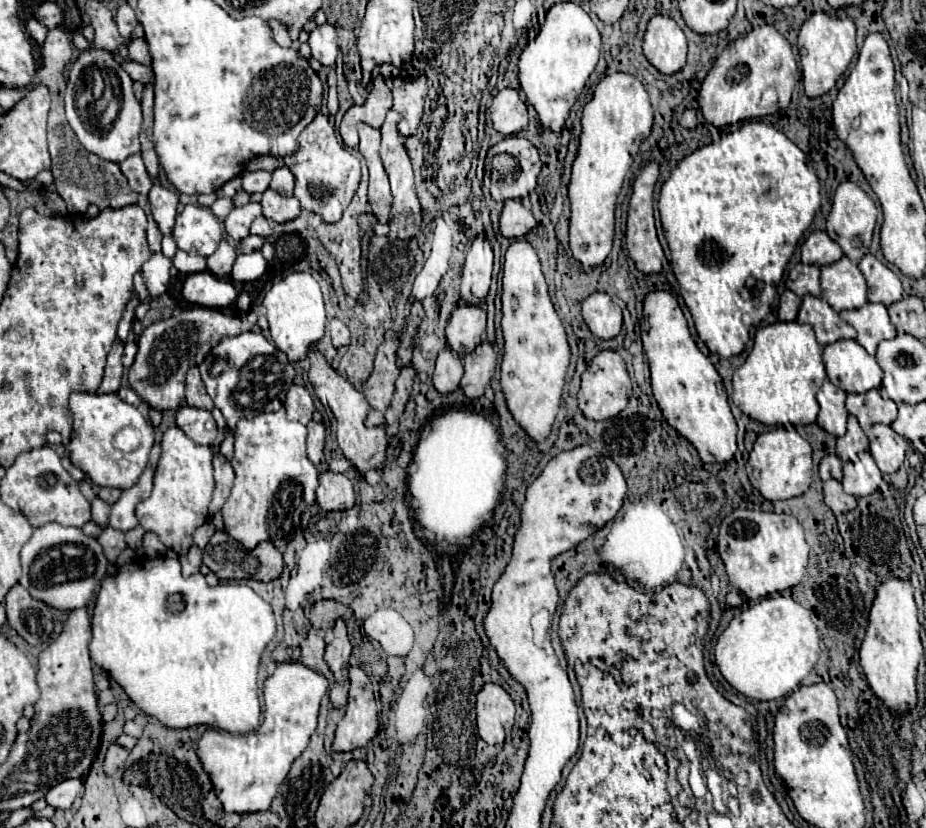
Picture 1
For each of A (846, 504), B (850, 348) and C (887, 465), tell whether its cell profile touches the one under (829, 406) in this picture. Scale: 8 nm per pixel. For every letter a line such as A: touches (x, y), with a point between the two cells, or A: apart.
A: apart
B: touches (836, 385)
C: apart

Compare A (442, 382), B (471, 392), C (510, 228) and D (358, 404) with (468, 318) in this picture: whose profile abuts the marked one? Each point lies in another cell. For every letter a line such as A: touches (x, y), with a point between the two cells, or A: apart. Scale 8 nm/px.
A: touches (454, 351)
B: touches (473, 350)
C: apart
D: apart

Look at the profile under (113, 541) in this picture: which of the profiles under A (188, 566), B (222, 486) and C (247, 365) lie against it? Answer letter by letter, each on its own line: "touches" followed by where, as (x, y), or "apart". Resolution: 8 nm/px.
A: apart
B: apart
C: apart

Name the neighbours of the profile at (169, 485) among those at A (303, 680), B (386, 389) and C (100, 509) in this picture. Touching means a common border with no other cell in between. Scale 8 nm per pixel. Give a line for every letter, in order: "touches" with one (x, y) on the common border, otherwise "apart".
A: apart
B: apart
C: apart

